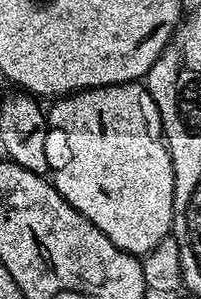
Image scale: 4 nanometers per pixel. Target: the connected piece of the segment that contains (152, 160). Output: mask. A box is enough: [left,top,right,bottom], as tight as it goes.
[48,81,174,257]

